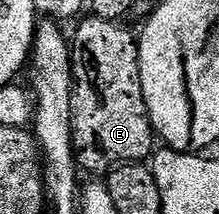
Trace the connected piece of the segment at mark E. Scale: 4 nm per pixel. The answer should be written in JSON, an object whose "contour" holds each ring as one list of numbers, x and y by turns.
{"contour":[[88,17,70,40,71,144,84,172,106,173,124,163,143,163,157,147,139,76,136,32,114,19]]}

